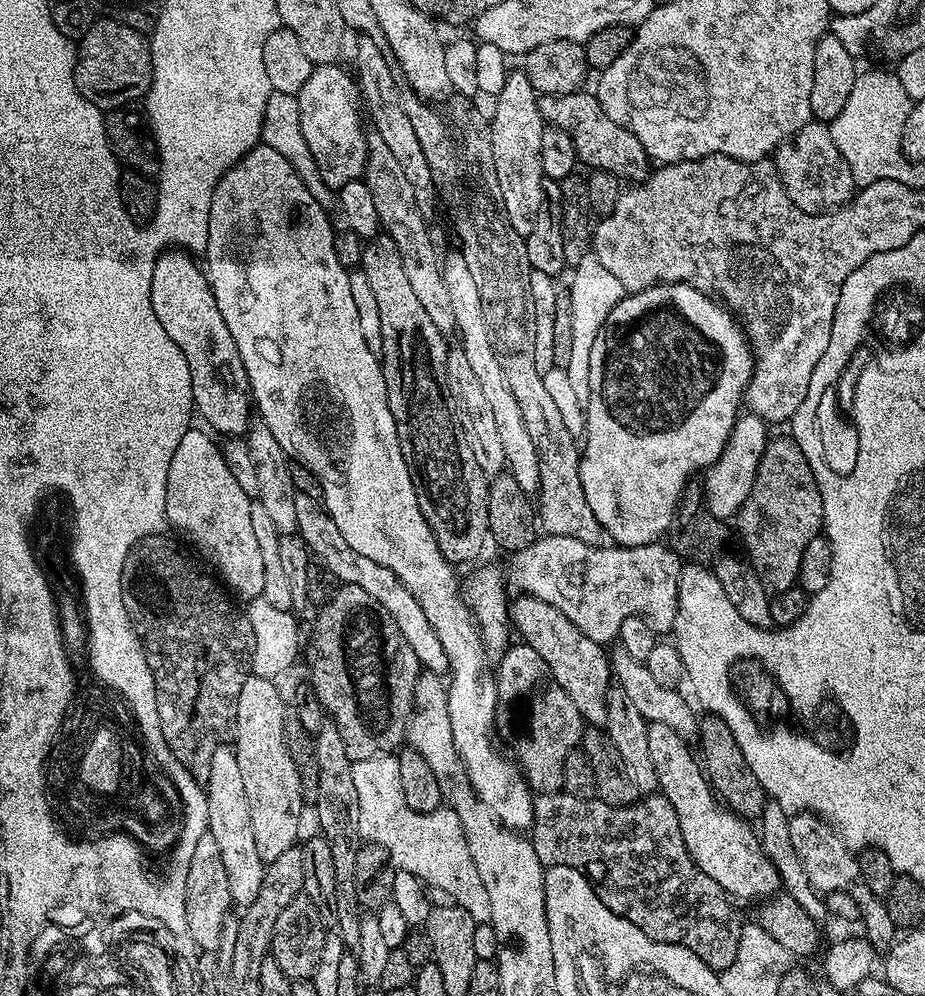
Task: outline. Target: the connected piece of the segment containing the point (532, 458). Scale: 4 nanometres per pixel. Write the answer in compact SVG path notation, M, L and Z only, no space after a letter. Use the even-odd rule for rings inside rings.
M459 250L444 252L442 256L444 281L450 298L450 307L454 314L456 332L460 340L458 346L466 354L473 373L478 377L482 391L488 404L492 407L498 438L502 438L502 450L506 454L506 472L530 494L539 493L540 475L538 474L538 456L534 450L534 442L526 431L526 422L522 422L522 410L514 394L510 394L510 386L506 383L506 374L502 374L502 366L498 366L498 358L494 358L494 346L490 346L490 334L486 330L486 318L482 311L482 298L478 298L478 285L466 266L464 253Z

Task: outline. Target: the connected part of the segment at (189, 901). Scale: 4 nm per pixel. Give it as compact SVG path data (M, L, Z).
M204 832L194 846L190 870L186 870L186 926L188 938L197 949L204 948L200 950L208 954L215 953L220 935L224 932L224 923L228 920L228 911L233 911L233 908L230 881L226 878L226 865L218 851L218 842L214 842L214 834Z

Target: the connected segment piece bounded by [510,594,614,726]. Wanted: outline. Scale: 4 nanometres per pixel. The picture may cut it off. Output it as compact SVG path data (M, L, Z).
M520 594L511 601L510 620L520 631L519 639L523 643L534 646L542 657L542 662L550 666L550 674L554 674L554 682L570 694L574 706L578 706L581 716L592 726L604 726L608 723L608 701L606 693L613 683L612 665L605 645L586 638L574 626L558 606L550 606L550 602L542 602L527 594Z

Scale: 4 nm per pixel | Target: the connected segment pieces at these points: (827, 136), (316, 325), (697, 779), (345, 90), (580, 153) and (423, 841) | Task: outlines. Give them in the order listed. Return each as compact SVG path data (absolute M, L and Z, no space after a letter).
M810 122L802 126L802 130L795 132L776 149L774 163L790 202L804 212L830 212L849 203L854 196L852 191L858 188L851 166L839 152L829 125L824 122Z
M265 146L251 148L244 157L239 160L233 168L229 168L228 173L218 182L218 186L212 195L210 202L210 222L208 223L208 250L206 253L206 275L208 285L212 288L214 302L218 302L218 310L222 310L222 318L226 322L226 327L230 329L230 338L234 338L234 346L238 346L238 354L242 354L242 366L246 366L248 375L248 388L252 392L252 402L258 418L274 434L274 442L282 446L282 450L288 455L289 461L303 466L318 478L318 482L324 491L322 507L330 514L334 526L358 550L358 554L363 554L365 558L371 558L373 562L378 562L378 566L386 566L386 570L400 579L410 590L412 597L422 606L422 614L430 622L434 634L438 634L438 642L442 642L442 650L448 655L450 661L450 677L446 684L448 693L448 713L450 714L450 730L454 734L454 746L462 758L464 768L468 772L468 777L472 783L472 788L476 792L483 804L495 814L497 820L506 828L513 830L528 830L532 827L532 802L534 793L524 781L523 774L520 773L520 765L516 763L511 755L503 756L496 749L497 741L493 733L496 732L496 682L493 673L488 672L484 665L486 649L483 640L480 638L480 629L474 623L472 609L464 603L461 585L456 584L457 569L442 554L438 548L438 542L422 514L422 506L418 506L418 494L414 494L414 482L410 478L410 470L406 466L406 458L402 454L402 446L398 438L398 426L394 422L394 414L390 414L390 402L386 394L386 382L384 381L384 370L381 357L370 354L362 335L362 329L358 323L358 309L354 307L354 298L350 294L349 269L338 262L338 257L334 254L334 242L332 241L334 225L328 221L329 213L318 202L314 200L310 191L303 185L302 179L295 172L294 167L278 154L277 151Z
M651 722L646 730L646 742L650 746L650 759L654 762L654 770L658 770L659 791L668 799L670 806L674 806L674 814L678 814L682 842L686 842L686 850L690 858L694 858L698 870L702 870L702 874L710 874L710 878L714 878L714 882L718 882L718 886L722 886L729 897L738 902L741 902L740 900L764 902L769 897L777 895L781 891L778 870L774 862L766 858L757 829L749 821L743 820L741 816L722 806L708 783L701 761L694 752L692 757L692 752L688 749L689 741L674 730L670 730L670 726L662 722Z
M339 63L315 65L302 90L296 93L302 135L317 163L318 174L333 190L361 179L368 157L366 128L360 125L362 108L358 103L358 88L353 77L340 67Z
M581 90L561 96L540 96L539 101L545 125L566 130L566 134L570 134L577 161L581 165L589 164L589 169L614 174L622 182L639 182L648 175L650 157L642 142L638 142L638 138L634 138L630 130L618 126L618 122L610 118L610 114L602 110L591 91Z
M395 755L357 760L352 768L358 792L358 830L361 837L384 847L397 869L409 871L425 885L433 884L438 891L445 892L448 895L445 897L459 908L467 910L477 924L489 923L490 894L486 894L486 886L482 886L474 858L470 858L470 846L458 814L447 806L441 806L433 812L410 810L410 806L406 806L406 798L402 798Z

